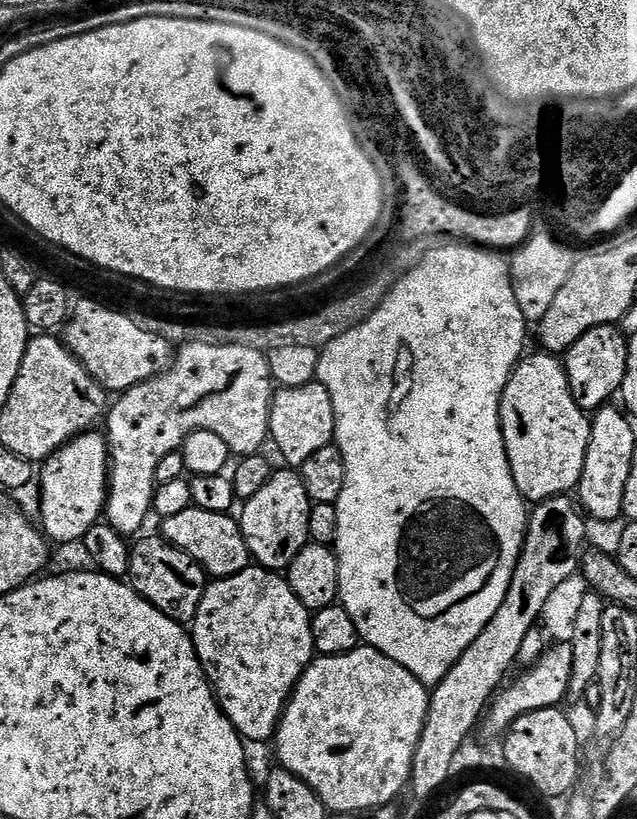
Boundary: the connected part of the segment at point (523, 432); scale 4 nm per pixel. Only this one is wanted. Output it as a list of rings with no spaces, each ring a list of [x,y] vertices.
[[[543,350],[525,355],[512,372],[510,382],[502,394],[500,403],[500,429],[504,435],[506,454],[514,482],[525,501],[552,500],[555,496],[571,493],[582,478],[582,466],[586,462],[586,450],[590,442],[592,421],[589,413],[578,406],[572,396],[564,361],[559,355]]]

